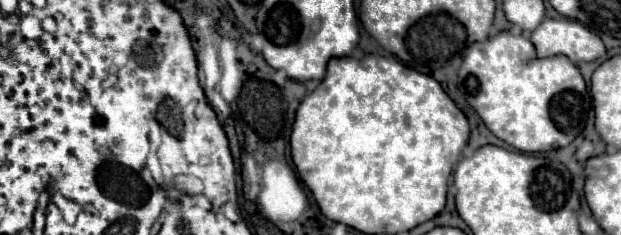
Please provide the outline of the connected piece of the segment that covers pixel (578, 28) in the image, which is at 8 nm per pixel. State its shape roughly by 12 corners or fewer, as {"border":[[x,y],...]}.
{"border":[[545,18],[531,34],[537,56],[591,62],[603,40],[577,20]]}

